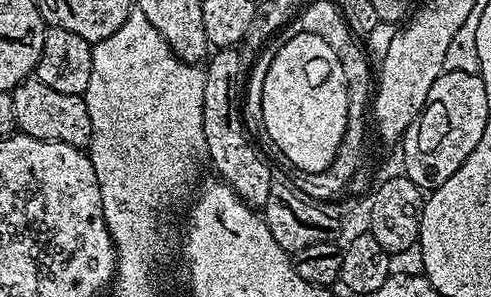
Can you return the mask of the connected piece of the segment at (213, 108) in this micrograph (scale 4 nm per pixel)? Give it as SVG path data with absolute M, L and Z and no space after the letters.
M237 48L218 49L208 62L209 66L204 67L203 84L204 153L209 154L210 160L213 161L213 166L217 169L216 177L231 187L245 201L246 206L263 208L267 204L271 188L275 185L275 178L269 171L268 164L261 159L260 152L253 147L253 142L245 131L245 118L241 115L241 101L245 98L247 64L241 59L240 49Z

